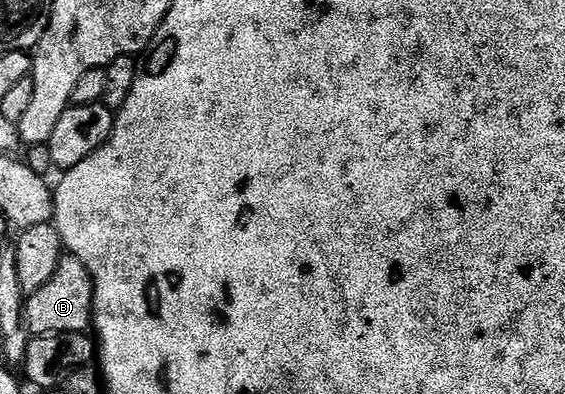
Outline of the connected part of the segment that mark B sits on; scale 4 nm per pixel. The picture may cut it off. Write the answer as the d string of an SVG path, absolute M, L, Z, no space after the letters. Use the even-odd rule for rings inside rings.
M63 255L56 274L47 285L26 298L26 326L31 336L40 334L64 334L65 332L89 333L94 319L94 283L88 266L80 258Z

